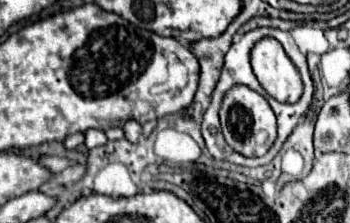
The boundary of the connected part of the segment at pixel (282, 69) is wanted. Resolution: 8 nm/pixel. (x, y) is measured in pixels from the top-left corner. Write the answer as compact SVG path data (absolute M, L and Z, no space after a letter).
M264 37L252 47L252 69L268 95L280 103L296 103L302 95L302 79L284 47L274 37Z

